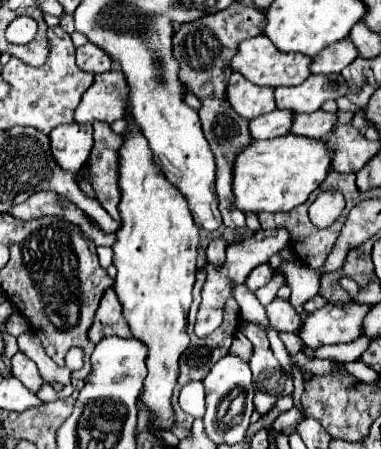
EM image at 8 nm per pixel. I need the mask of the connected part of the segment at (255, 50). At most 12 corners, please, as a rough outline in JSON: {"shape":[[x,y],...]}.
{"shape":[[264,36],[248,38],[232,70],[258,86],[296,86],[308,56],[282,54]]}

